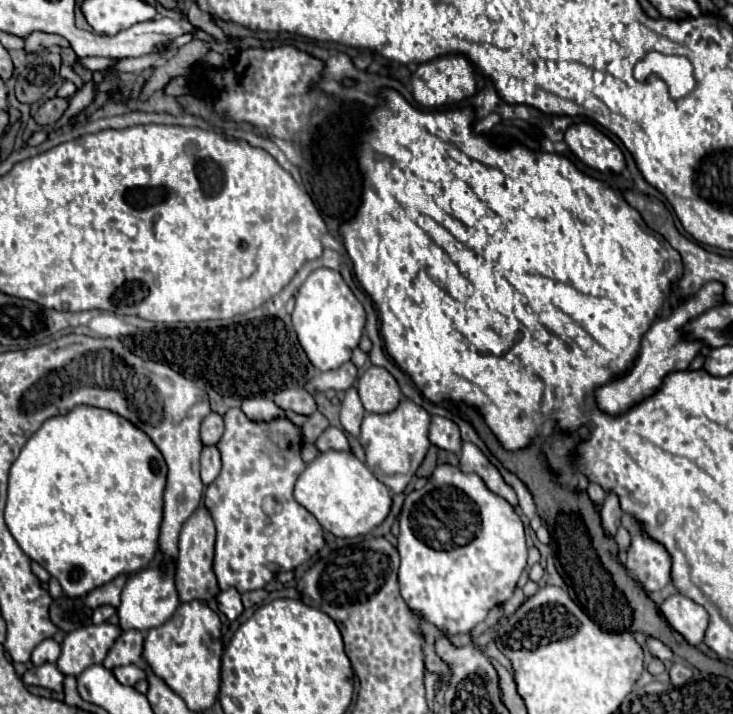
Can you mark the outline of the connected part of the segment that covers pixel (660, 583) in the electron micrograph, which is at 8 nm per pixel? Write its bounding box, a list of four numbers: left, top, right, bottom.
[622,513,672,591]

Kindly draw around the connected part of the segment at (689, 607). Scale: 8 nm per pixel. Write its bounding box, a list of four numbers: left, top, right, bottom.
[660,595,708,645]

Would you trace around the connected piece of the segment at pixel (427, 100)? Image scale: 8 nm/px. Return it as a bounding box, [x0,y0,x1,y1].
[412,55,476,107]

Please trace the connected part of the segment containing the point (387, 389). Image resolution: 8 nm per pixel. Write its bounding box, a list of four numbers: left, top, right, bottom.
[358,365,402,413]

